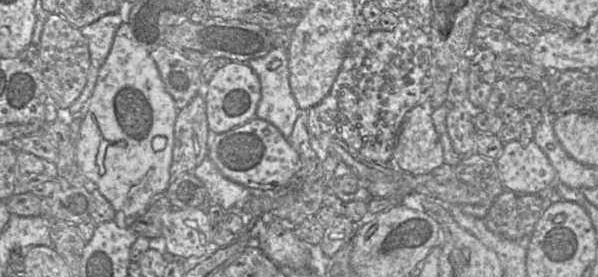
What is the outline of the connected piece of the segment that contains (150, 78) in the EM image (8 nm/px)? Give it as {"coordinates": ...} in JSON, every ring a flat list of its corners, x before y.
{"coordinates":[[129,22,122,23,116,31,109,55,99,70,77,143,77,162,82,175,96,185,116,212,123,212,126,217,138,216,158,196,166,193,171,183,177,113,175,102,165,89,151,53,138,42]]}

